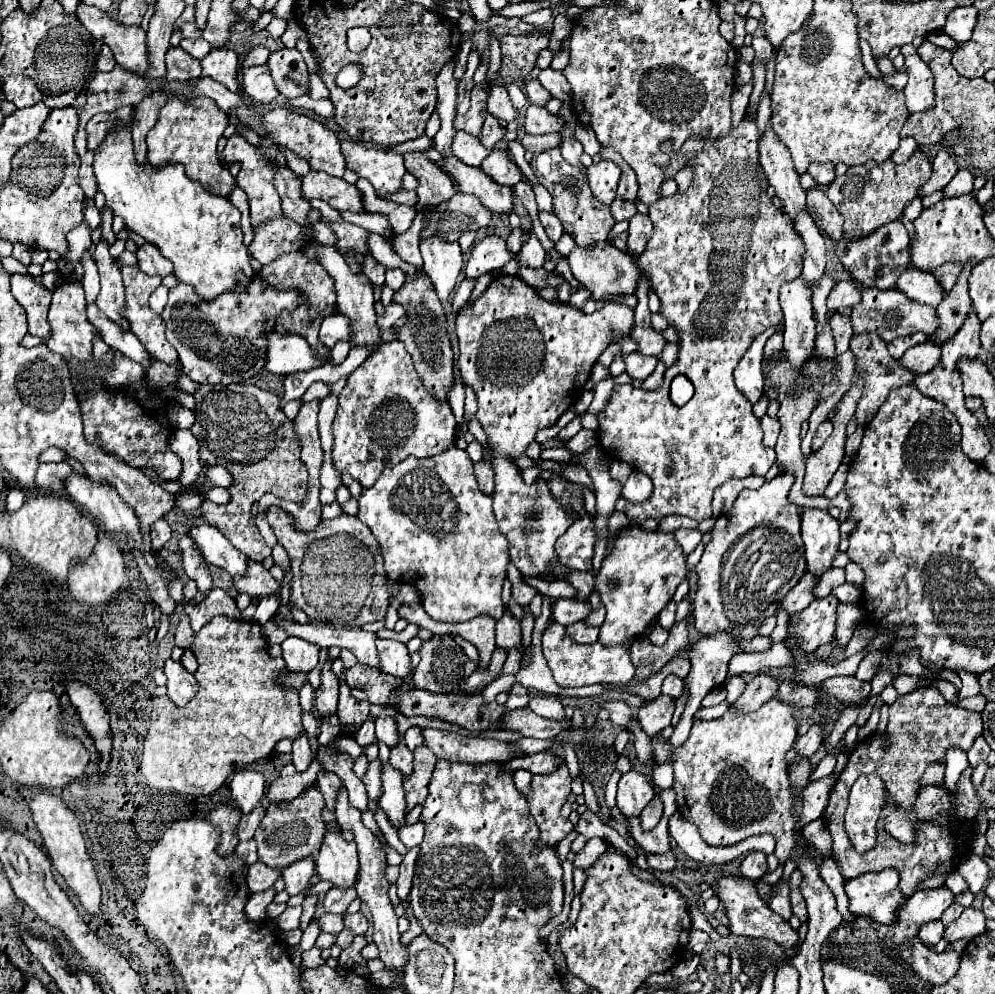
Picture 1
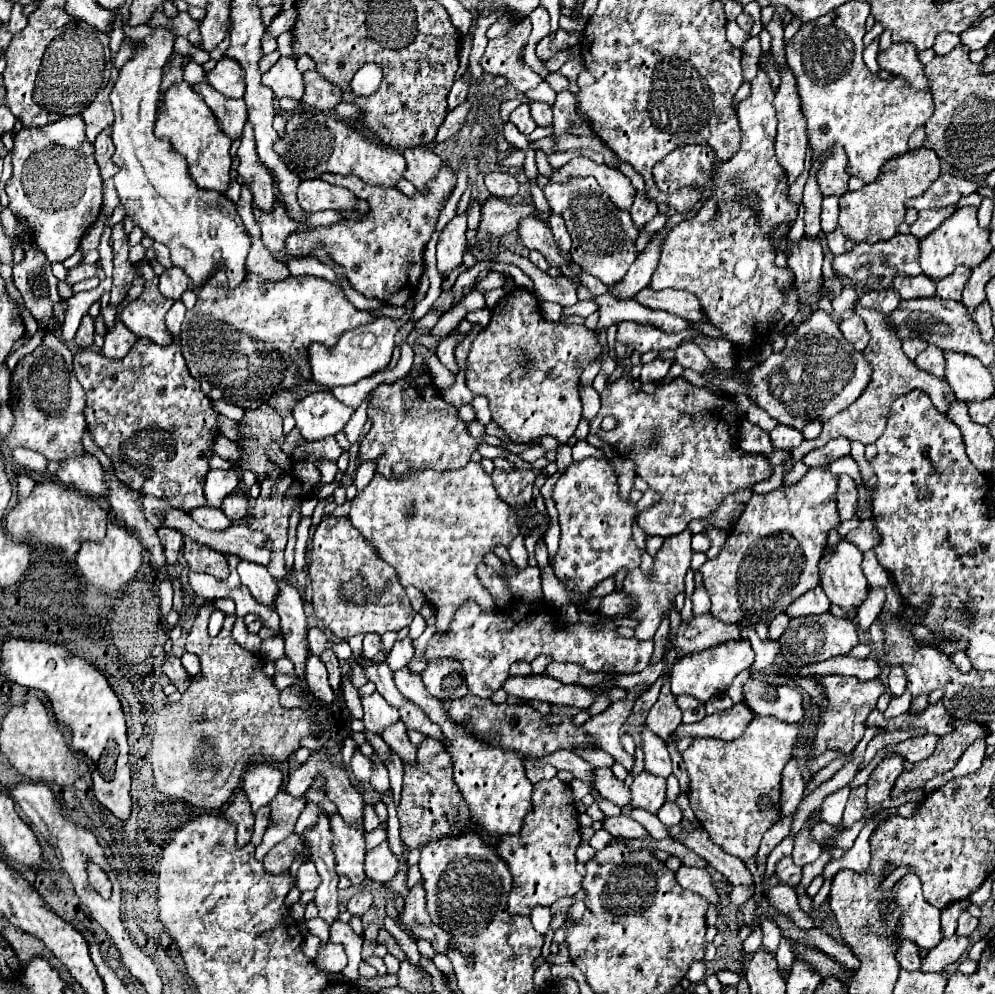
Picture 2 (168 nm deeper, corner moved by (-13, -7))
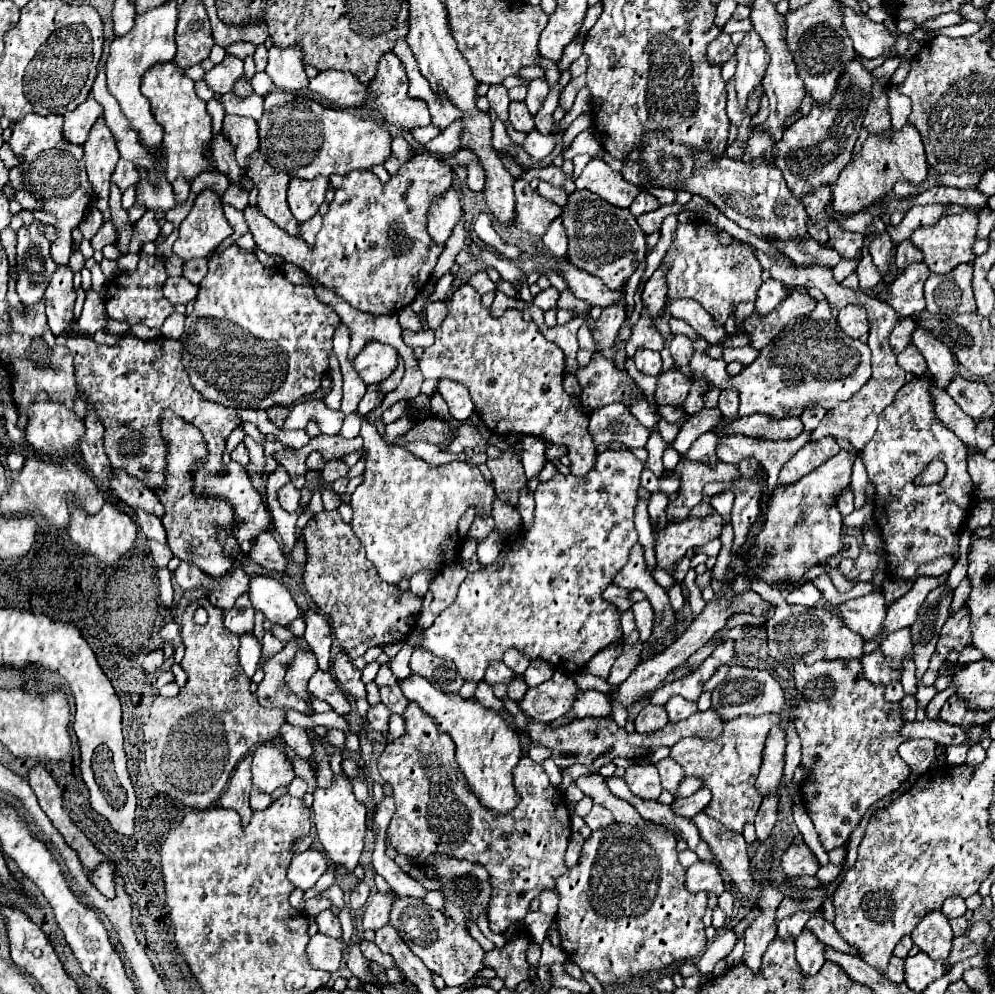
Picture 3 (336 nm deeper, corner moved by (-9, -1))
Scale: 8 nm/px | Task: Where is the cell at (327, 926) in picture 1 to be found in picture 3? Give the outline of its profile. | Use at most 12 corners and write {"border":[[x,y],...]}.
{"border":[[336,884],[318,897],[330,899],[332,905],[345,907],[344,894]]}

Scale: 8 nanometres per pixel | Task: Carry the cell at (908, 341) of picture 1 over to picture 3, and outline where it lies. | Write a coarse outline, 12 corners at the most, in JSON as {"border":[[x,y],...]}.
{"border":[[904,318],[890,334],[894,354],[912,344],[916,322]]}

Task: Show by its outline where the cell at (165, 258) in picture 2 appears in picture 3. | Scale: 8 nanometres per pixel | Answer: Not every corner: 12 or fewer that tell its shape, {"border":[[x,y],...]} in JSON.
{"border":[[208,258],[185,261],[182,275],[199,285],[208,272]]}

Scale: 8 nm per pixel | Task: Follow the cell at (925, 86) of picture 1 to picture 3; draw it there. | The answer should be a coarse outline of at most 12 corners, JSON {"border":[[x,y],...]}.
{"border":[[844,6],[854,50],[866,58],[896,54],[898,36]]}

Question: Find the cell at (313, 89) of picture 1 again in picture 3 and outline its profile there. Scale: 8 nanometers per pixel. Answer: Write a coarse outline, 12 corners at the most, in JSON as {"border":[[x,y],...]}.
{"border":[[396,54],[380,58],[362,116],[412,130],[432,116],[408,96],[408,76]]}

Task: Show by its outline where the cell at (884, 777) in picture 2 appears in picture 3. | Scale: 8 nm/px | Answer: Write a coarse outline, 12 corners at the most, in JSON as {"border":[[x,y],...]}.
{"border":[[858,660],[798,662],[802,804],[824,850],[910,766]]}

